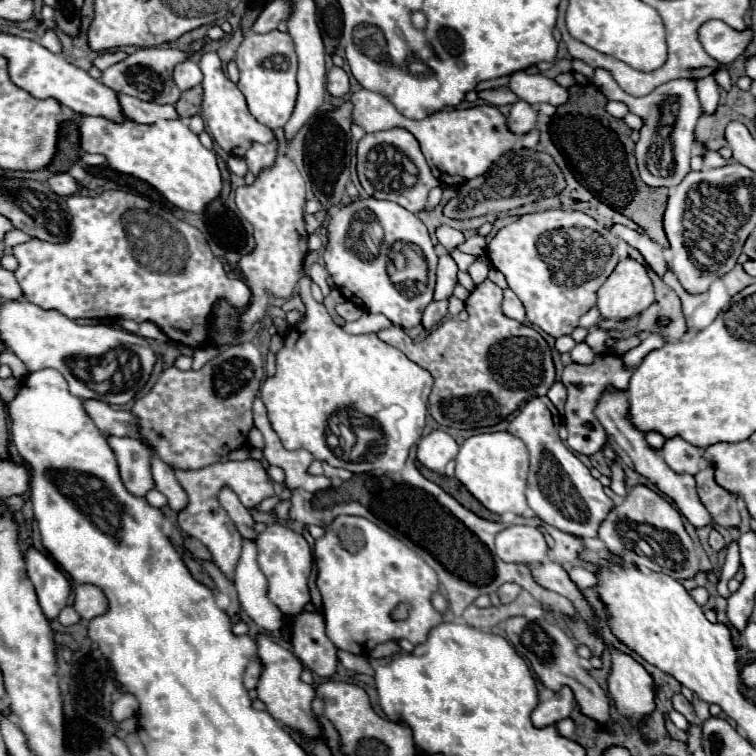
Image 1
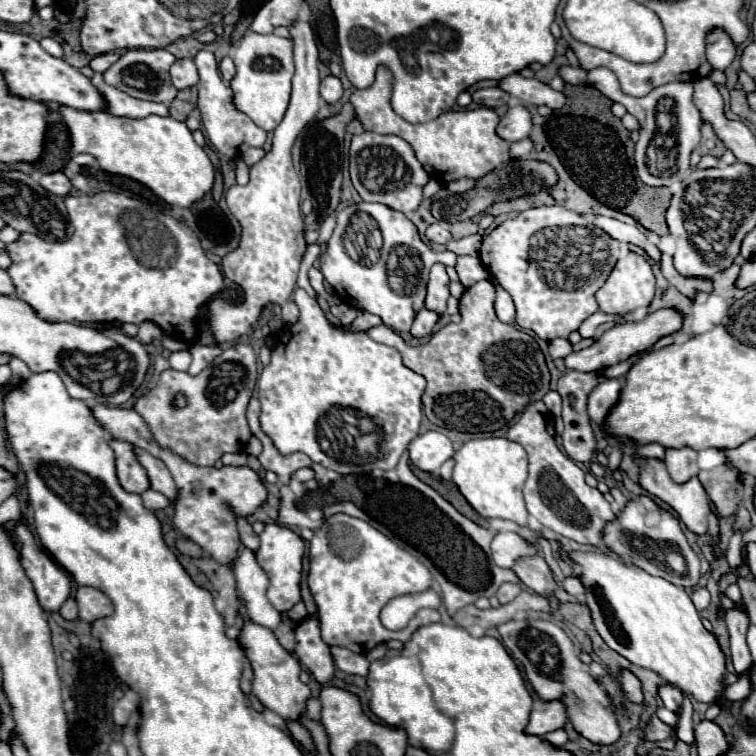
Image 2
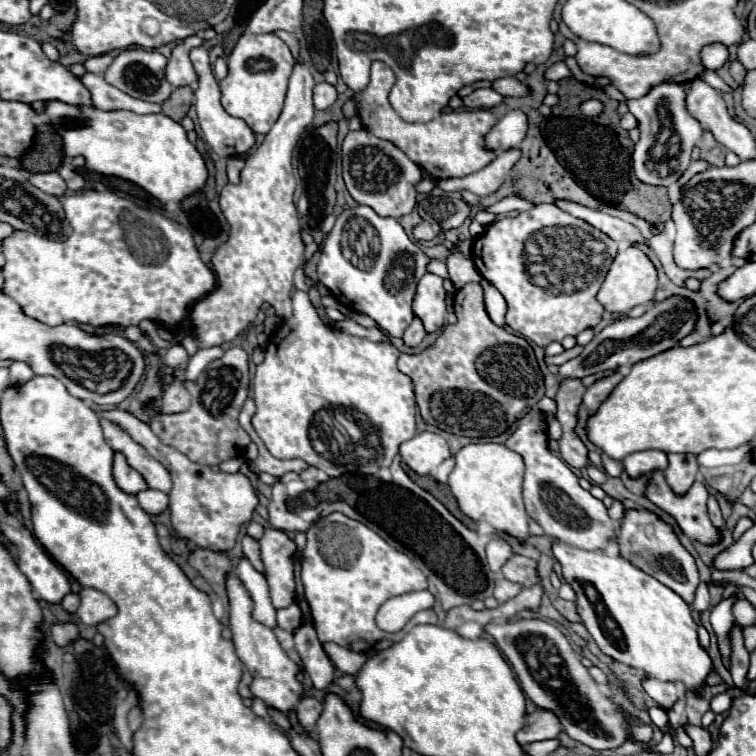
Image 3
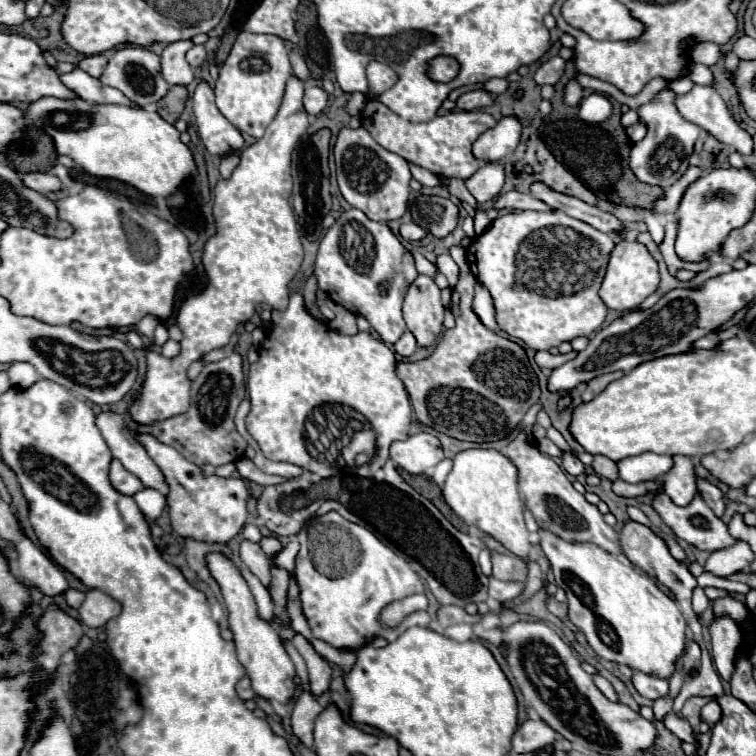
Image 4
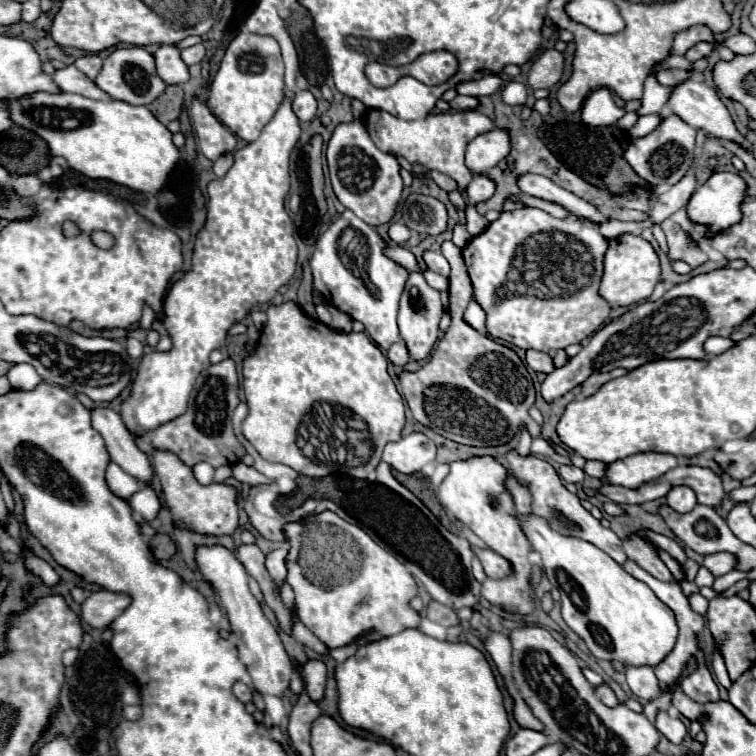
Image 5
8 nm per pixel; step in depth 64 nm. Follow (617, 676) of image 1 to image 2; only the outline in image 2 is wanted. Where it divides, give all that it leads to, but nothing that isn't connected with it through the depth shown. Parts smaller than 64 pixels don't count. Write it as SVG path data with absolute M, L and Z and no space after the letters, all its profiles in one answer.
M622 672L622 674L620 674L620 682L622 682L622 688L624 688L626 696L628 696L632 702L642 702L640 682L638 682L638 678L636 678L632 672Z

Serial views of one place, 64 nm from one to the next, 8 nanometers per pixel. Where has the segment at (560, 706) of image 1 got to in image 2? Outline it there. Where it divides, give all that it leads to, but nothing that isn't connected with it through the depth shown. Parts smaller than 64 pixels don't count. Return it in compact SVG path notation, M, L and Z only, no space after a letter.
M558 700L542 702L532 710L530 724L524 728L524 732L532 736L546 736L548 732L562 728L564 724L566 724L566 710Z

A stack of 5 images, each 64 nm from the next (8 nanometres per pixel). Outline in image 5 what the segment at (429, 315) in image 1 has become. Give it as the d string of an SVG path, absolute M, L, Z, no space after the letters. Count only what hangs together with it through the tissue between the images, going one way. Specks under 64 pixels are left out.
M400 340L398 344L394 344L394 346L386 352L386 358L388 358L388 362L394 364L394 366L404 366L404 364L408 362L408 352L406 352L404 342Z

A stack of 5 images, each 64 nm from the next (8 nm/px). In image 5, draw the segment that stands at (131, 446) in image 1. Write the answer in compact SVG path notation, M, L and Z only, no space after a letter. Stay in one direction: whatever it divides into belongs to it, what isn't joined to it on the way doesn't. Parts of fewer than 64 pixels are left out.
M110 462L106 468L106 484L110 488L112 494L116 494L118 498L130 500L134 492L138 492L142 486L136 478L132 478L130 474L126 474L118 464Z

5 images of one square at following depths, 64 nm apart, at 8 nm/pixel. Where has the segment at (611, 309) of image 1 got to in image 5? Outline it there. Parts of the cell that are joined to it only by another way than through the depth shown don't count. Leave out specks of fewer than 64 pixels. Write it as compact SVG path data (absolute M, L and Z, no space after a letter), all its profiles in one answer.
M622 234L618 238L608 240L608 250L604 252L604 274L600 284L600 296L604 296L610 304L632 306L640 300L650 298L658 282L660 282L660 260L648 240L632 234Z

